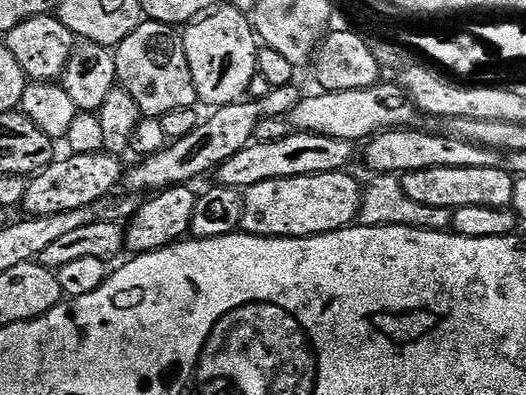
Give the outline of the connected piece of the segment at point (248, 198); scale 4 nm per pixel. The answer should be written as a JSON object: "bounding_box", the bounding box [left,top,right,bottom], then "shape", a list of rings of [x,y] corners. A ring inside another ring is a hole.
{"bounding_box":[240,170,363,238],"shape":[[[344,170],[257,182],[257,186],[249,186],[243,192],[240,229],[250,236],[301,238],[339,232],[343,228],[352,227],[356,223],[363,201],[363,188],[351,174],[350,171]]]}

